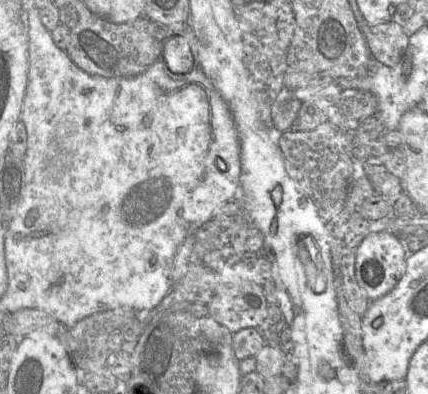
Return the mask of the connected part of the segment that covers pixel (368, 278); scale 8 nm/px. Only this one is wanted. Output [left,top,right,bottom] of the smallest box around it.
[355,232,412,301]

